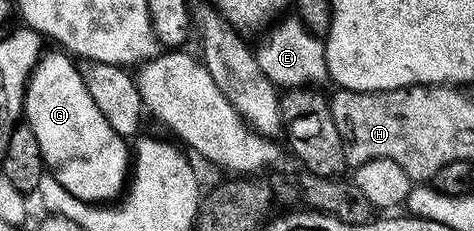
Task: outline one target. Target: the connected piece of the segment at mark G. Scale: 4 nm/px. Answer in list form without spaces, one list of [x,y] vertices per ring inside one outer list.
[[[45,52],[28,76],[28,85],[24,89],[23,120],[34,131],[38,147],[42,147],[47,172],[52,173],[70,195],[91,203],[111,202],[121,196],[130,177],[129,142],[120,137],[110,123],[106,123],[106,115],[102,115],[102,111],[98,111],[98,103],[90,99],[90,91],[86,91],[86,83],[82,83],[82,75],[73,58],[67,52],[55,52]]]

